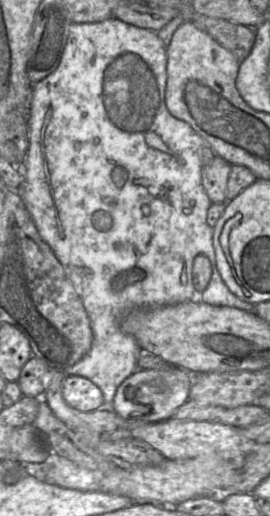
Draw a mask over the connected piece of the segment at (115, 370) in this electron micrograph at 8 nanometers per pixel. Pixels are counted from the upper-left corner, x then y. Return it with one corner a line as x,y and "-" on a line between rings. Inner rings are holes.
115,17
95,23
71,23
68,38
57,68
36,84
33,84
29,105
29,148
21,166
23,183
18,190
30,213
41,238
49,245
72,282
89,316
93,330
90,351
76,364
67,368
65,376
82,376
96,384
104,397
102,408
113,411
117,388
138,369
141,352
135,338
121,329
121,321
133,309
174,305
193,300
197,292
193,284
192,266
197,255
207,256
212,267
212,276
205,290
198,293
200,301
214,306
225,306
253,312
254,305
234,295
224,283
218,268
213,246
213,229
207,224
207,213
212,202
202,185
201,149
205,140
185,121
175,118
165,102
167,83
166,46
157,32
125,23

